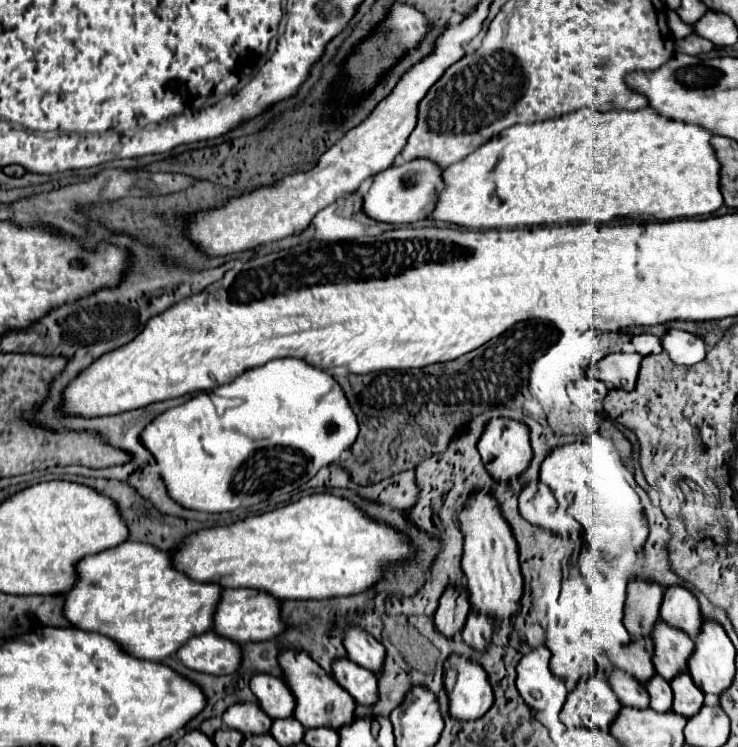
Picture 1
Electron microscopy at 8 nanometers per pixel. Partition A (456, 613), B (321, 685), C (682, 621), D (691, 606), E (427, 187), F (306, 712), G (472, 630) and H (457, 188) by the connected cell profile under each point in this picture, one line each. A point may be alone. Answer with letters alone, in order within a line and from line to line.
A
B F
C D
E
G
H

